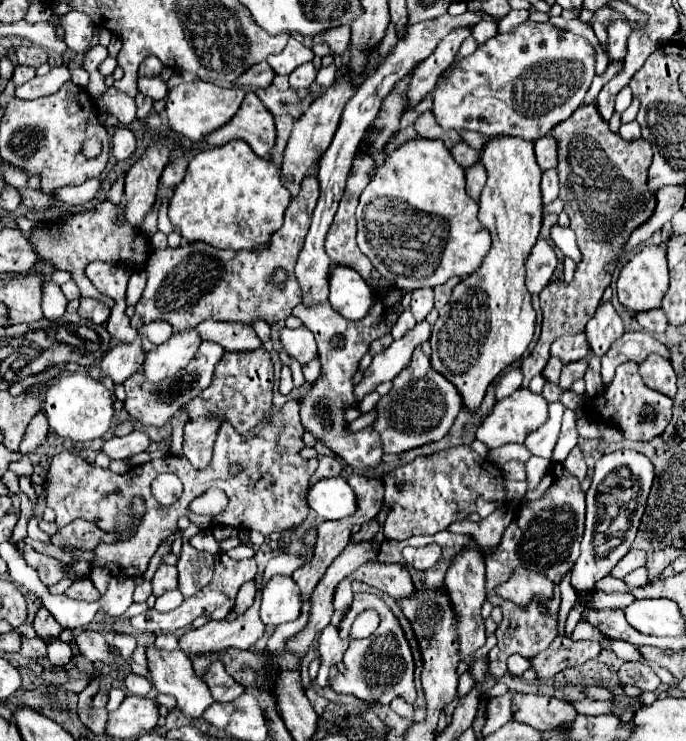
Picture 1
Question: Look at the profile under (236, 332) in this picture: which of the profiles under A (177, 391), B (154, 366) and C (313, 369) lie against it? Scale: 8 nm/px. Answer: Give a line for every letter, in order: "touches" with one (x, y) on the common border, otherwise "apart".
A: touches (216, 343)
B: touches (199, 334)
C: apart

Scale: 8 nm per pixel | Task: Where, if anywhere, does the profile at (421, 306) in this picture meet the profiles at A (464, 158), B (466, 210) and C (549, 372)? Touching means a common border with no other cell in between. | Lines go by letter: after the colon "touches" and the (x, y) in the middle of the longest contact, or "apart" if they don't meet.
A: apart
B: touches (422, 288)
C: apart

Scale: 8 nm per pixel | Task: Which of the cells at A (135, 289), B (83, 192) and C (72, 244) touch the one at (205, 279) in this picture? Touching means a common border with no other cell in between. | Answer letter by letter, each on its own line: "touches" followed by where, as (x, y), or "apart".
A: touches (144, 287)
B: apart
C: touches (146, 261)

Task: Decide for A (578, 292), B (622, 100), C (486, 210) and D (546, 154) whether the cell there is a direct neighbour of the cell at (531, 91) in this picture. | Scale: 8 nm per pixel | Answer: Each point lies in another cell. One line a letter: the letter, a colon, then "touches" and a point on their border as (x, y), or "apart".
A: touches (566, 118)
B: apart
C: touches (512, 136)
D: touches (542, 137)

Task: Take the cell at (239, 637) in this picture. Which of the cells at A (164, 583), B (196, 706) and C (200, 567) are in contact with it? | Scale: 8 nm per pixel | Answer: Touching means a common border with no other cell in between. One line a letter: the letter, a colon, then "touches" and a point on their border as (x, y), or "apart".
A: apart
B: touches (183, 651)
C: apart

